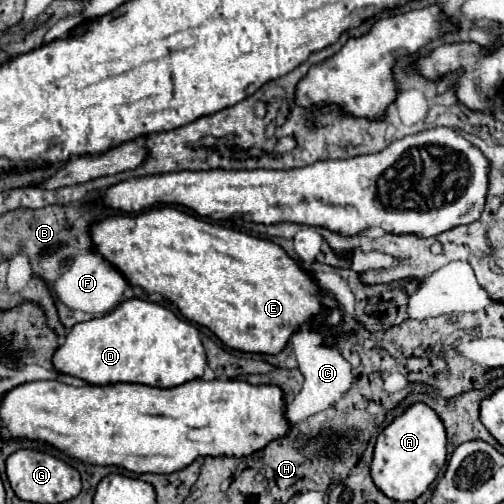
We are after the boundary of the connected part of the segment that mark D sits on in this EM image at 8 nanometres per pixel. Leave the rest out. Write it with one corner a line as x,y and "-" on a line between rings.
138,298
126,300
110,314
76,324
66,342
54,354
54,368
94,386
108,384
146,384
174,388
202,378
206,352
198,328
180,320
172,310

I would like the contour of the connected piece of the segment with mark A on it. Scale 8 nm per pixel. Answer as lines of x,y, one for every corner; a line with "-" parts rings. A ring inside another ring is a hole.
414,402
378,434
370,472
374,484
388,498
416,500
434,482
444,462
446,462
446,428
430,406

